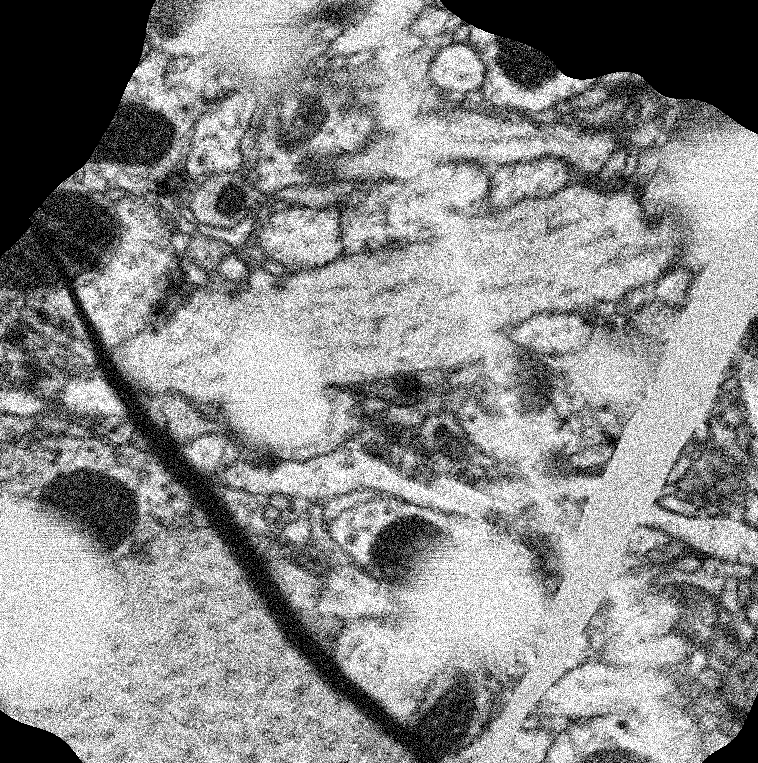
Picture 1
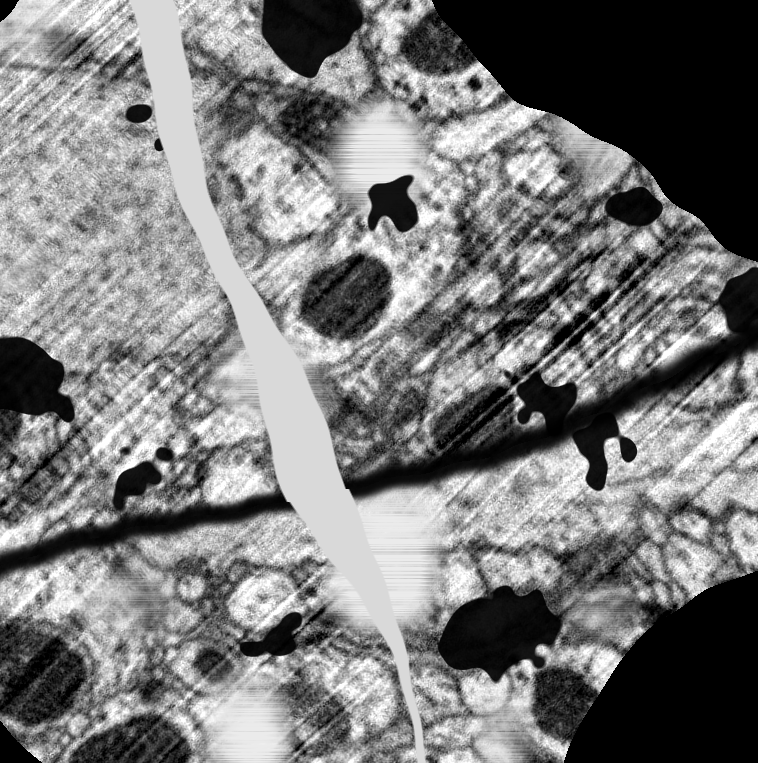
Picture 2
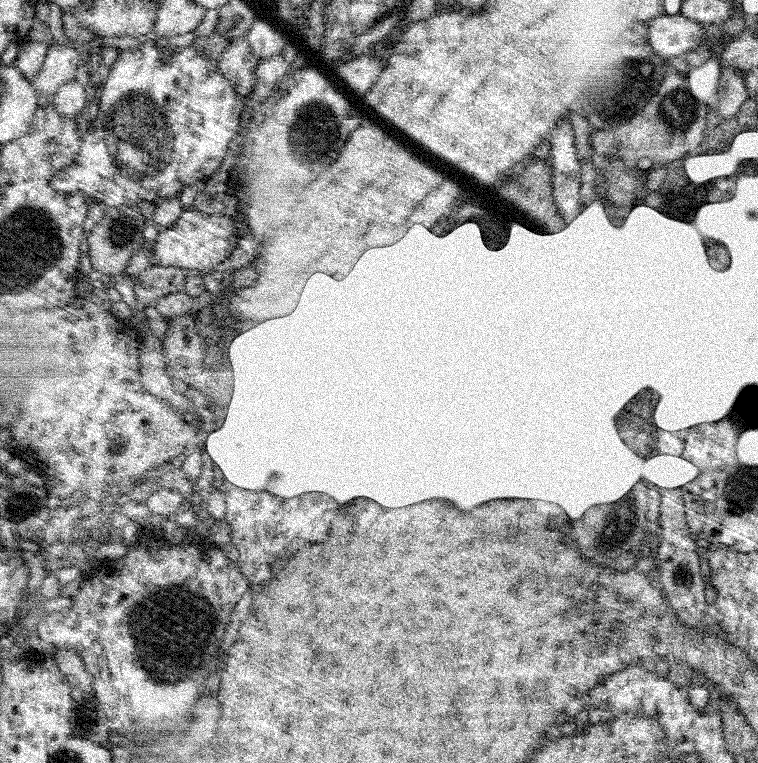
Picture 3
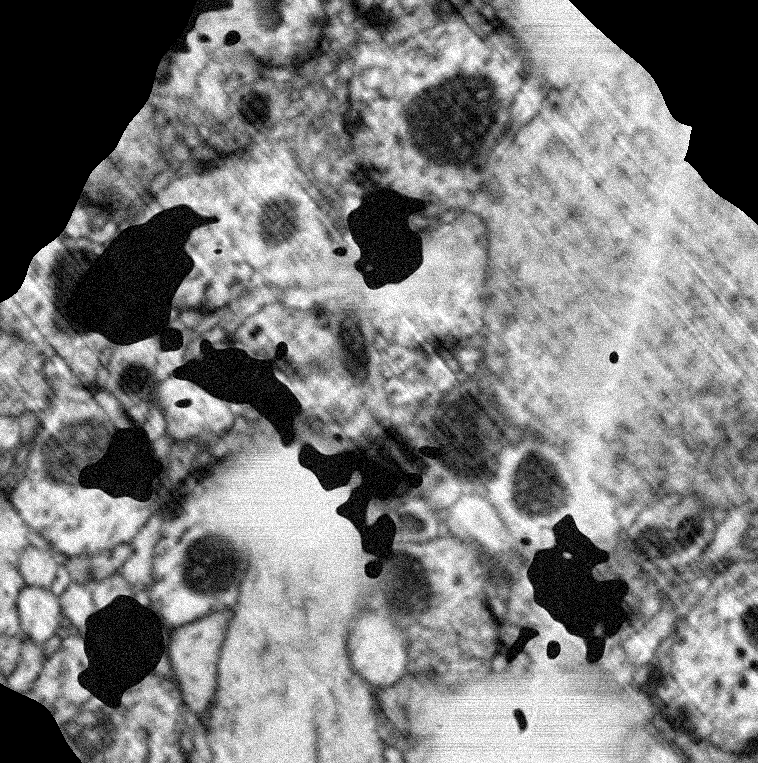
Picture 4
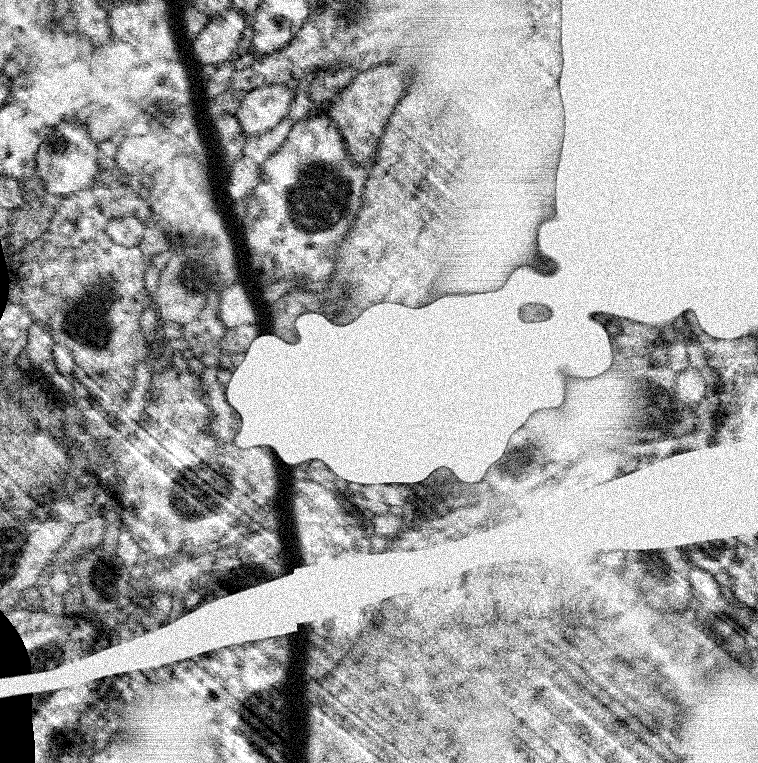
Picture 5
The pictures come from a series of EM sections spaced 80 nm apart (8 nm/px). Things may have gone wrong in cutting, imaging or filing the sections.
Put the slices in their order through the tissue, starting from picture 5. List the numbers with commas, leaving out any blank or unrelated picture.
5, 4, 3, 2, 1

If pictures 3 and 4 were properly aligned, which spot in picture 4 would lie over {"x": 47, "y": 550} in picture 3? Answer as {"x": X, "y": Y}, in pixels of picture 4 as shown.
{"x": 301, "y": 98}

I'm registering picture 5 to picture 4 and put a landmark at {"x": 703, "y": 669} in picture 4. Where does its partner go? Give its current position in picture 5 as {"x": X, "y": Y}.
{"x": 753, "y": 419}

